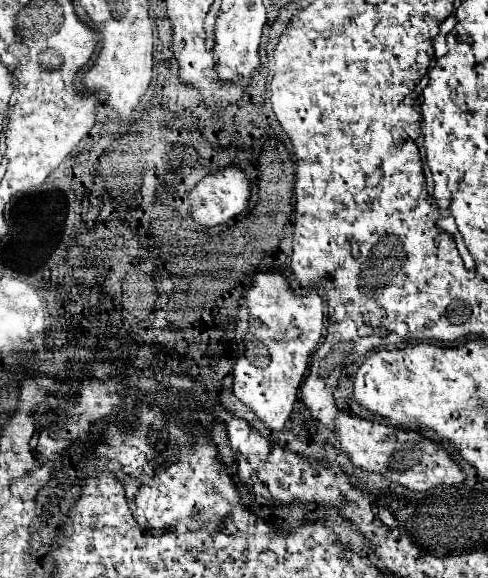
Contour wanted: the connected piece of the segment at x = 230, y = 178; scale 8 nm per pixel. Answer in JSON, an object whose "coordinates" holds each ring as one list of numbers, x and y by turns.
{"coordinates":[[227,166,211,176,205,176,205,180,201,180,193,188,193,192,189,194,191,216,201,226,225,224,227,220,235,218,249,206,249,198,251,198,251,180,247,178,247,174,237,166]]}

